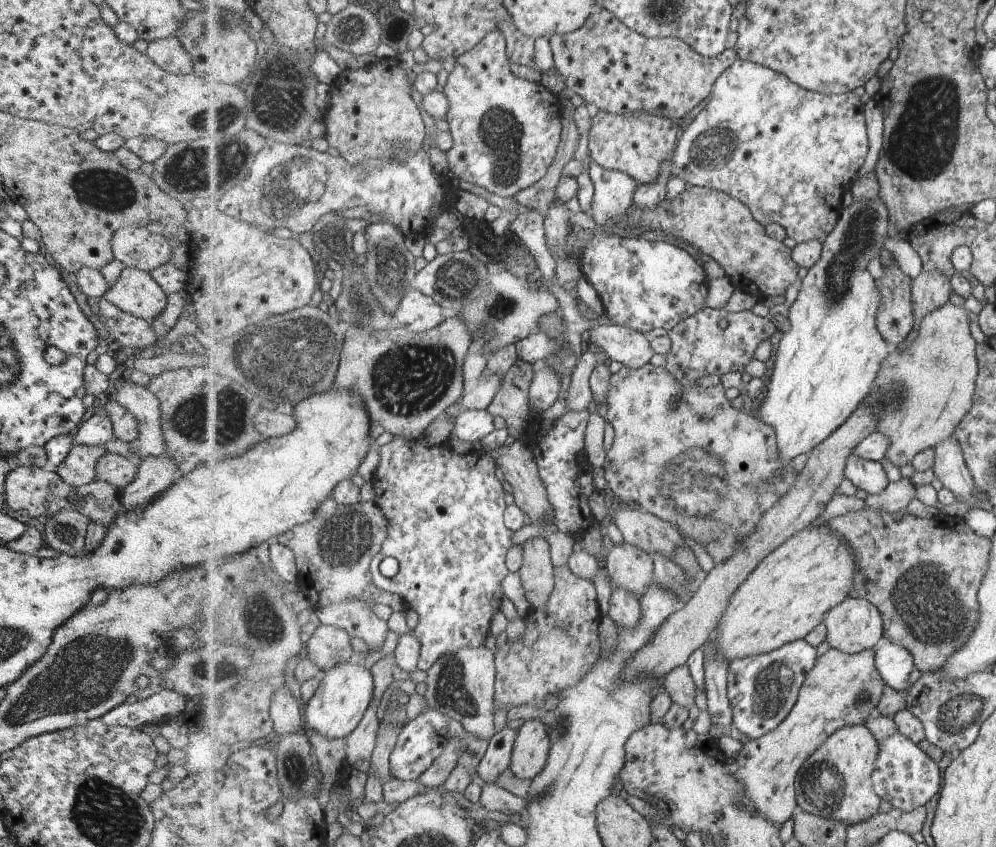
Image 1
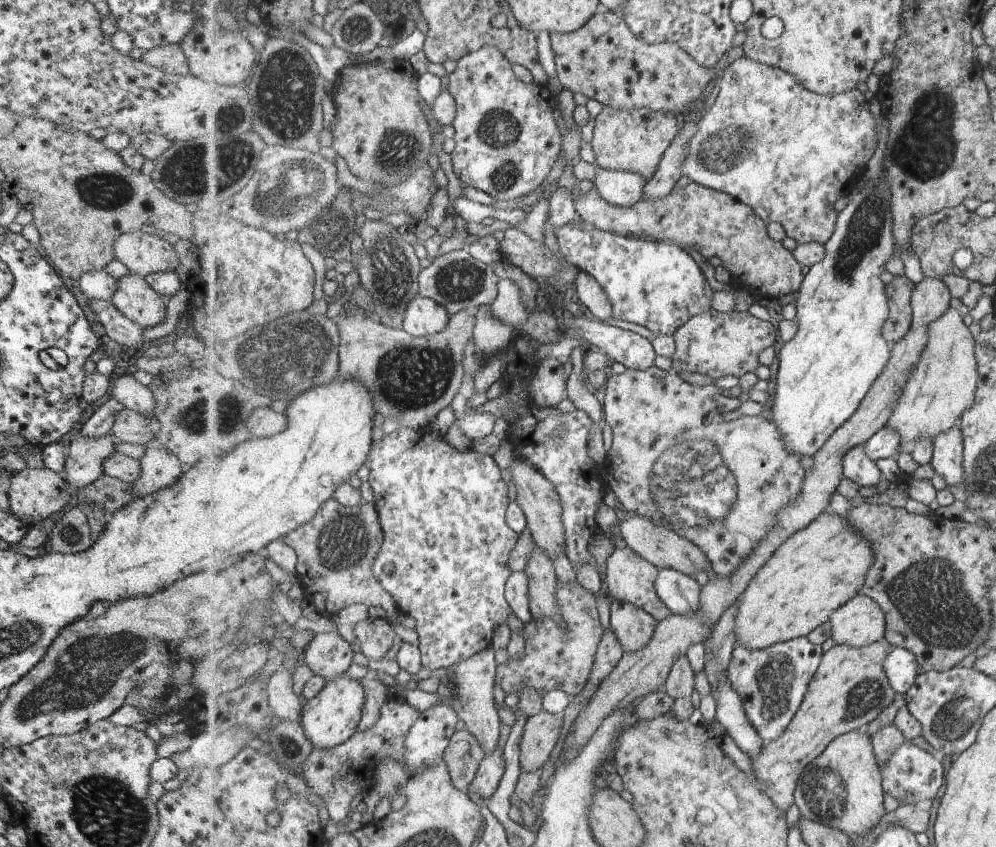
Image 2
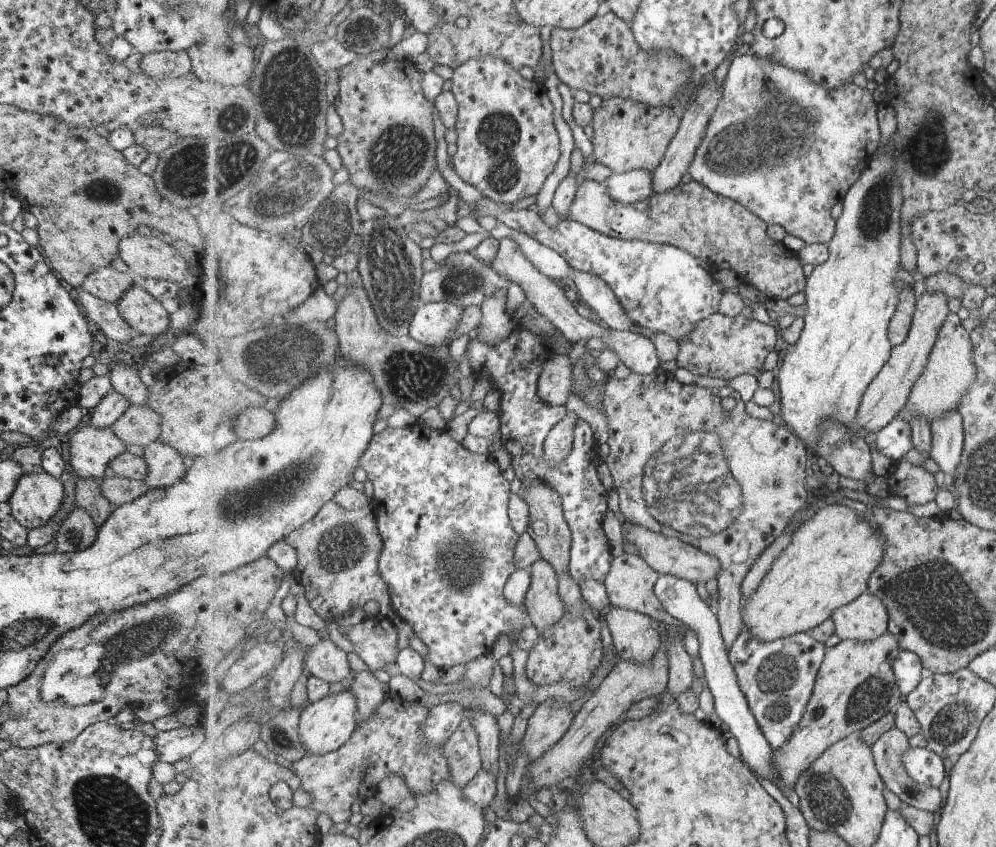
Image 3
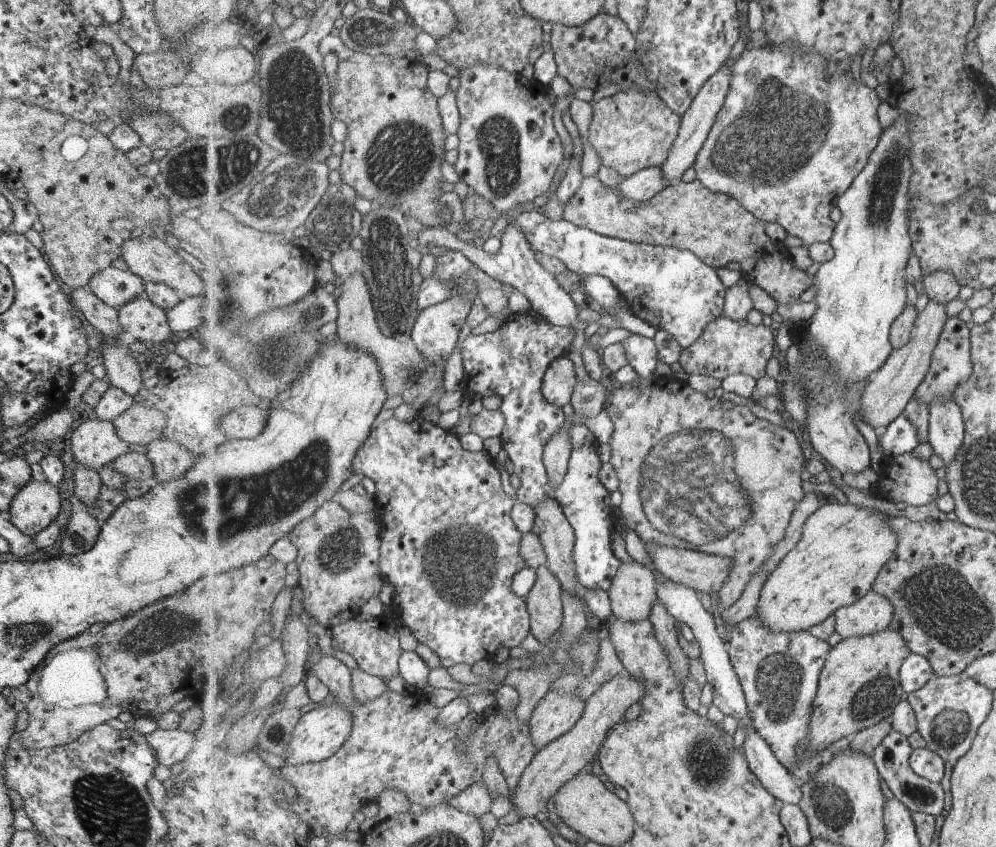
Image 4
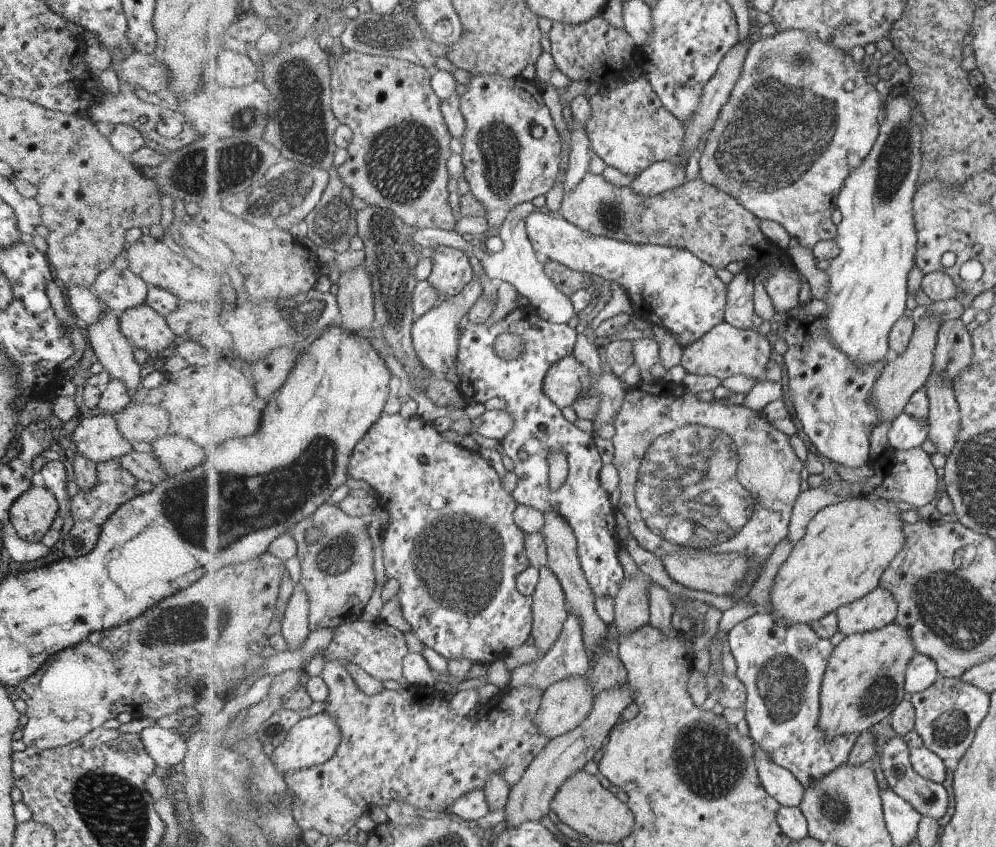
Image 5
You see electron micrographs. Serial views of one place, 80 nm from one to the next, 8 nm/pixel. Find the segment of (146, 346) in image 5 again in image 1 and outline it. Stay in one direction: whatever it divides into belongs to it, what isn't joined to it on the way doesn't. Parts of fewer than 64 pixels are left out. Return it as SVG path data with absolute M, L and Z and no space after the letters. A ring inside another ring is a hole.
M125 267L102 297L114 304L119 310L143 319L149 324L161 314L166 303L166 294L156 285L156 282L150 277L150 273L133 267Z

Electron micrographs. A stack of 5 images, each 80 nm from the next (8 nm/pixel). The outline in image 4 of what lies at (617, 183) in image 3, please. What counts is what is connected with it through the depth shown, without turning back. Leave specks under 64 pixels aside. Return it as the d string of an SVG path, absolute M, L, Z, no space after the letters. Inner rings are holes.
M663 166L649 167L624 178L616 188L625 197L638 202L648 201L669 185Z

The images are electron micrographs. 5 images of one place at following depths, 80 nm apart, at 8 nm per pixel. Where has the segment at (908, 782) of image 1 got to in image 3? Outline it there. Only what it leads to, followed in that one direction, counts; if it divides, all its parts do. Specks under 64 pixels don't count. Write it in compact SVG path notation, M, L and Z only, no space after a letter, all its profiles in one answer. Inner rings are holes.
M910 748L904 754L906 771L916 782L936 787L941 786L947 776L943 759L941 753L929 748Z

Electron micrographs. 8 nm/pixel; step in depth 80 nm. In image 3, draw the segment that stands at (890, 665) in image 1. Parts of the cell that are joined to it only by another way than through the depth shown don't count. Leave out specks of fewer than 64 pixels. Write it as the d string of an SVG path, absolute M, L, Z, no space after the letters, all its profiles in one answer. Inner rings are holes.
M902 650L902 654L894 662L894 673L899 688L902 690L903 696L906 697L921 684L927 670L918 654Z

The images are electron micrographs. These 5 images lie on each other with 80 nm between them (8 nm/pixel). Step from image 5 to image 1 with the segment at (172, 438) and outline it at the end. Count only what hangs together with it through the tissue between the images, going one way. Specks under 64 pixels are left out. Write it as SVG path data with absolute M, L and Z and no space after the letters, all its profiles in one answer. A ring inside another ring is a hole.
M147 455L139 460L134 479L119 492L122 511L146 503L176 480L180 469L174 459L165 455Z

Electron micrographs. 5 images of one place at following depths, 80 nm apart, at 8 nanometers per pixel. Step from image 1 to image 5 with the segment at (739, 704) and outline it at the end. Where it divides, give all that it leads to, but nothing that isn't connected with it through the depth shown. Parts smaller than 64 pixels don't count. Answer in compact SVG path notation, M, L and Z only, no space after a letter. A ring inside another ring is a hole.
M759 611L733 627L728 644L737 664L737 676L745 683L748 692L745 718L749 735L757 746L777 764L791 770L804 788L815 786L850 760L851 751L860 734L847 733L847 736L837 738L837 742L827 742L826 732L820 728L822 682L835 648L831 640L819 636L809 624L790 625L785 619L776 619L773 613Z

